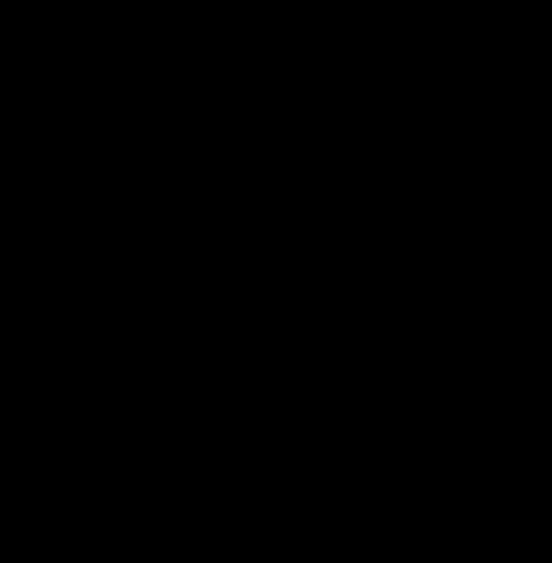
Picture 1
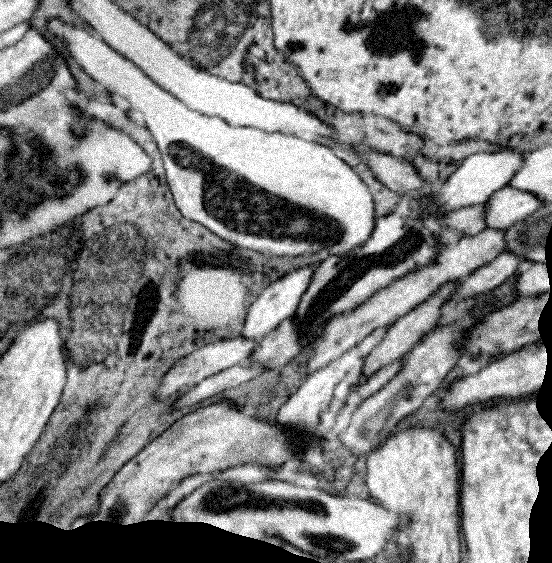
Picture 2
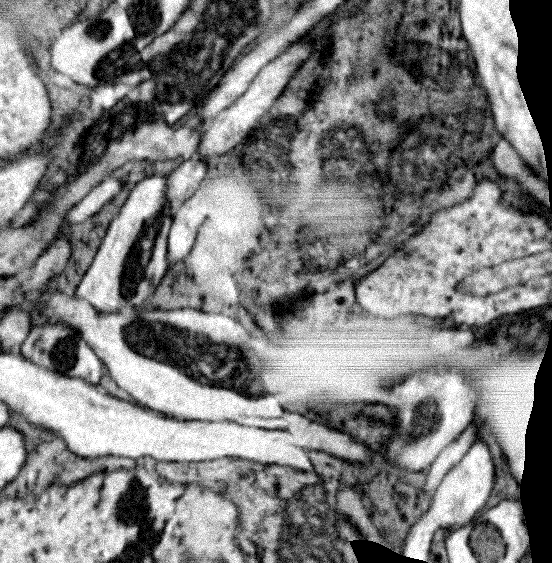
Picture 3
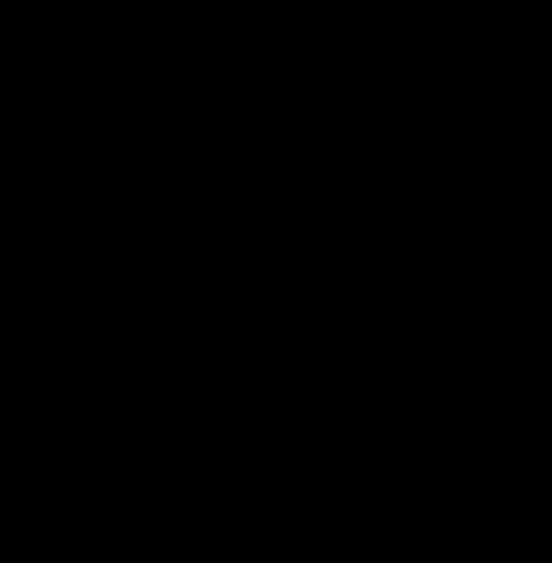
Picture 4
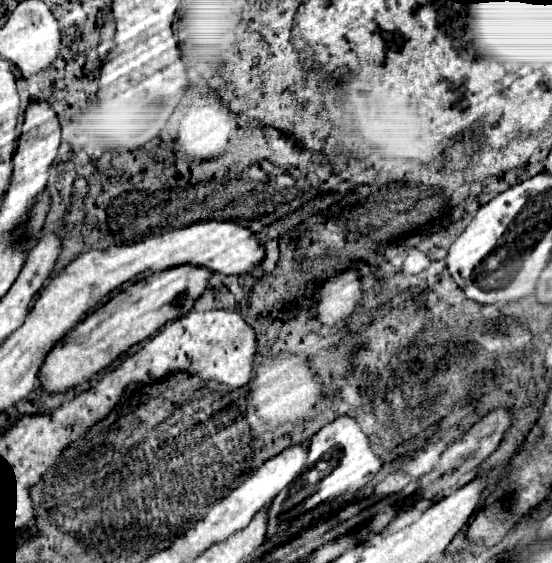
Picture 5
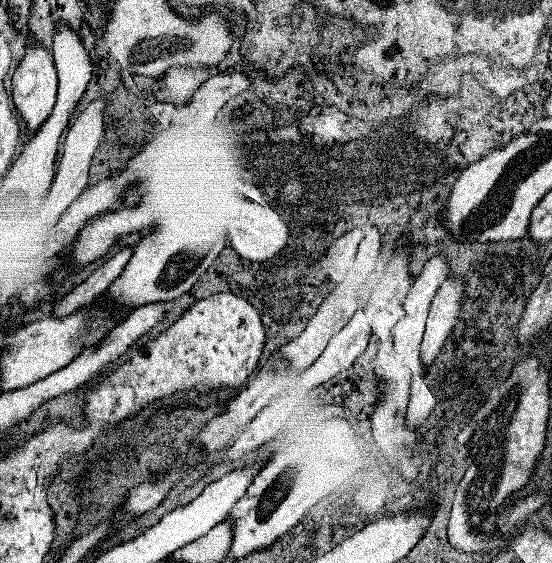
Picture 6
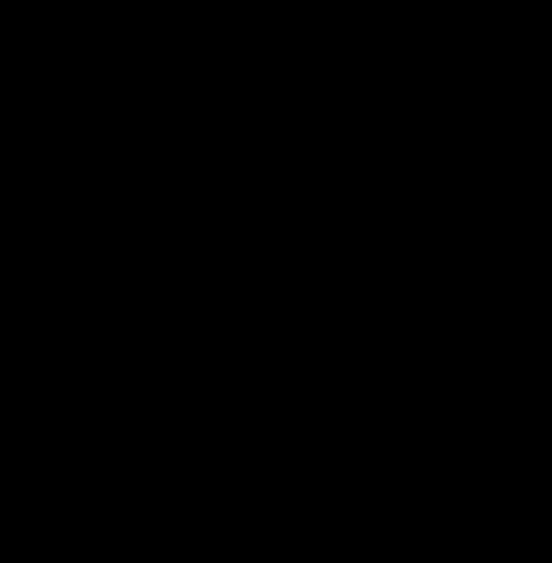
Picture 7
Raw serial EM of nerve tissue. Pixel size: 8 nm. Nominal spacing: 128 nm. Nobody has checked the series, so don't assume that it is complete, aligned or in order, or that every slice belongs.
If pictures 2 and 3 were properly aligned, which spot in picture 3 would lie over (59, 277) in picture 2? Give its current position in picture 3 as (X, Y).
(388, 204)

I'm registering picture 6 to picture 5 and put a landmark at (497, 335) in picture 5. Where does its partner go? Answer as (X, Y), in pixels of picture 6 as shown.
(474, 290)

